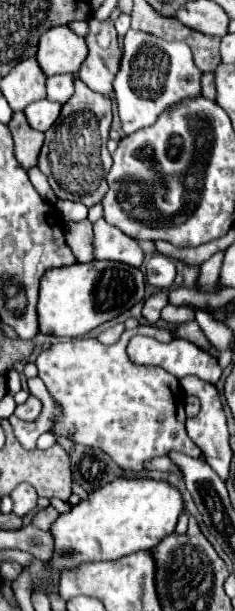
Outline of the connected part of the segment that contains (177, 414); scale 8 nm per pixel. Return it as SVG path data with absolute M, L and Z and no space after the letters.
M146 324L138 326L134 330L126 330L116 344L102 344L98 338L76 338L68 342L56 342L48 350L44 350L36 362L38 362L38 376L46 384L50 396L56 400L60 406L62 414L54 420L52 434L56 438L66 436L76 444L90 446L104 450L122 470L130 472L142 472L144 464L156 456L168 456L172 450L188 454L192 458L200 458L200 448L192 442L192 438L186 432L186 414L184 414L184 404L176 398L168 382L178 382L170 372L166 372L160 366L140 366L134 364L128 354L126 346L128 340L136 334L146 334L150 338L156 338L160 342L170 342L174 340L174 334L168 326L156 326L156 324Z

